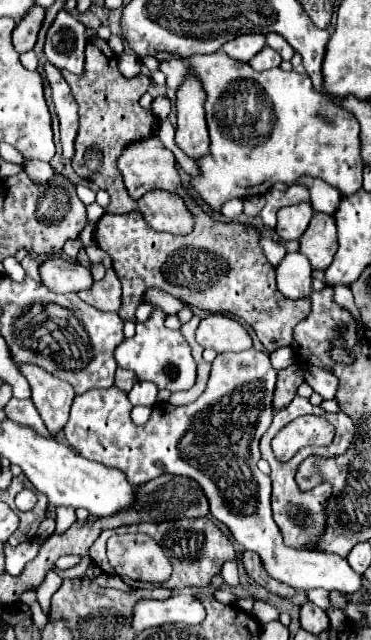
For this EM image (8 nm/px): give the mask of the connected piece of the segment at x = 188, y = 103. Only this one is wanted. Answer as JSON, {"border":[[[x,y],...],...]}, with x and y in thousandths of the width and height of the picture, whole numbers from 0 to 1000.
{"border":[[[509,108],[499,127],[477,139],[477,198],[472,220],[515,245],[547,245],[563,236],[563,208],[553,189],[553,139]]]}

